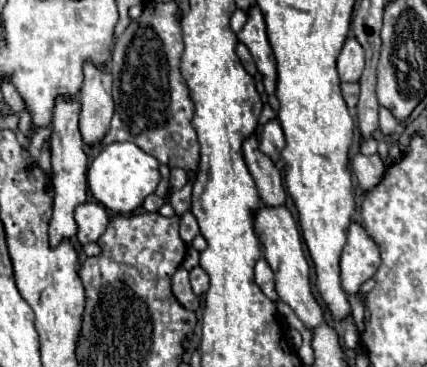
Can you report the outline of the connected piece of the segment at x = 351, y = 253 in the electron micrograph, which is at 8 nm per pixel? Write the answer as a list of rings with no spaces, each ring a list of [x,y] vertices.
[[[353,222],[347,232],[347,244],[341,254],[341,286],[347,294],[359,292],[359,286],[369,280],[381,264],[381,250],[363,228]]]

